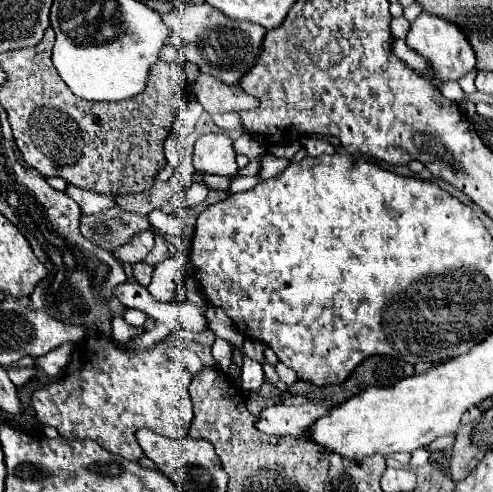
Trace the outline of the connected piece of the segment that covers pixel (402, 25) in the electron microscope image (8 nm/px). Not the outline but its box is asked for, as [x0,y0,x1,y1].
[390,16,410,38]

